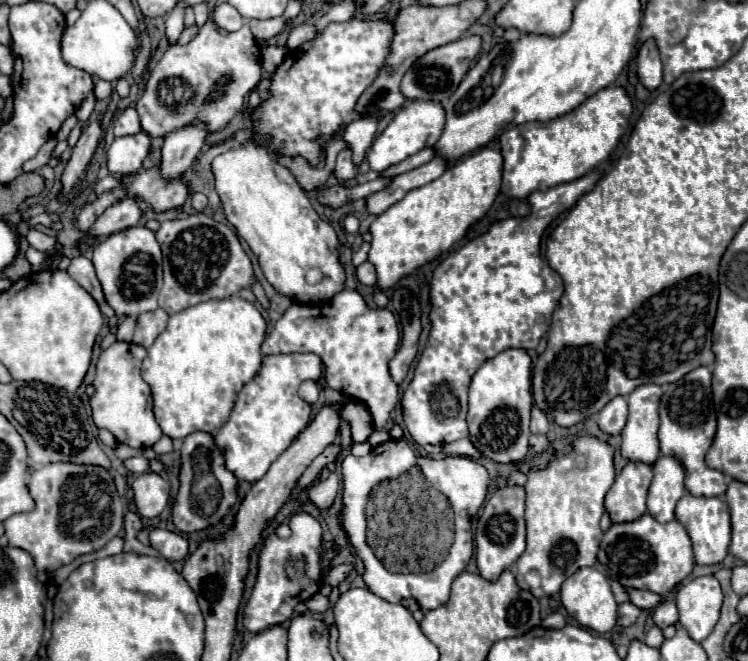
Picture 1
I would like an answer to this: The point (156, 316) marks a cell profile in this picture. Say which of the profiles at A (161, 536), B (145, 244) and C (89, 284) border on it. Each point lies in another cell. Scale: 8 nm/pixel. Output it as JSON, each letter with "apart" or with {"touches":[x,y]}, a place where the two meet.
{"A":"apart","B":{"touches":[147,311]},"C":"apart"}

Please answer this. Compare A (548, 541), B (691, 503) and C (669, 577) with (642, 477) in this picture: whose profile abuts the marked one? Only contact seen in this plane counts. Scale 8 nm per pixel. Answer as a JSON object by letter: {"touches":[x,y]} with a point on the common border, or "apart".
{"A":{"touches":[607,492]},"B":"apart","C":{"touches":[630,520]}}

